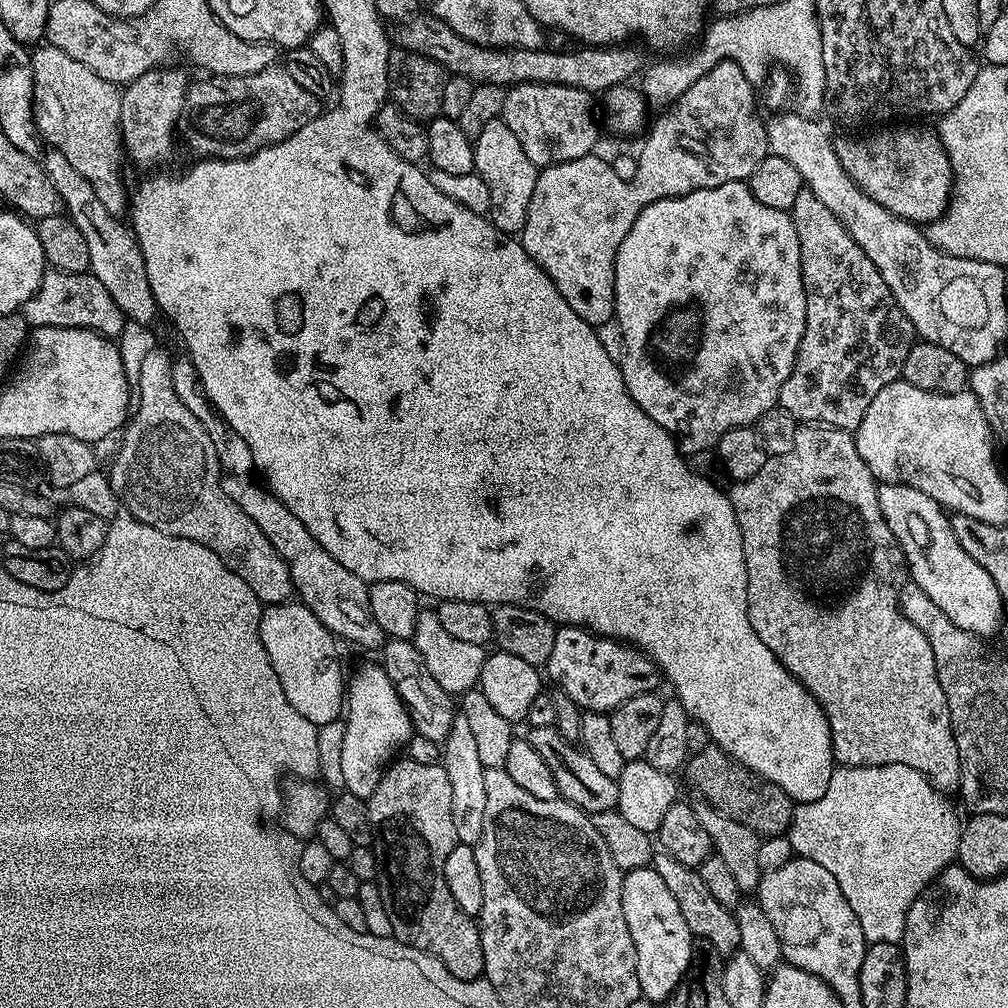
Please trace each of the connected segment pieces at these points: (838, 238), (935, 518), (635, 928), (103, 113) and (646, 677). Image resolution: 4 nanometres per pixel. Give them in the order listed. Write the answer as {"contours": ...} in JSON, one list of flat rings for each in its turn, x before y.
{"contours":[[[800,192,790,215,794,230,798,230,802,282,806,294,806,326,798,346,794,370,782,386,778,404,790,410,790,414,805,425,855,430,860,427,862,418,866,418,866,406,874,402,878,390,901,379,900,371,906,362,906,354,910,354,917,339,916,330,898,306,882,274,878,274,874,262,866,258,862,246,854,242,846,226,830,214,830,209,813,192]],[[880,484,876,493,882,518,886,518,886,526,890,526,894,538,904,551,911,583,922,586,926,598,935,602,938,610,942,610,942,614,946,614,946,618,950,618,954,626,973,632,981,638,994,635,1004,624,1006,606,998,594,998,586,994,586,994,578,990,578,990,574,986,574,986,570,982,570,982,566,978,566,978,562,974,562,974,558,966,554,966,550,962,550,958,538,954,538,949,513,938,502,934,502,930,494,922,494,922,490,914,490,914,486,909,484]],[[651,866,624,873,622,914,626,918,626,926,630,926,630,938,634,938,640,995,646,1000,663,1002,672,995,673,990,680,985,680,980,688,972,688,963,692,957,694,943,690,926,686,926,686,918,682,918,682,910,678,910,678,901,671,896,666,882,662,882,662,878]],[[40,46,32,52,32,69,34,70,34,110,36,125,41,136,66,156,70,166,94,186,94,194,110,215,120,218,129,211,130,192,124,189,124,180,120,177,120,152,122,156,122,137,120,134,120,93,117,85,106,82,106,78,98,78,90,66,82,66,70,54,62,54,62,50,51,46]],[[575,626,557,627,554,650,546,665,546,676,584,712,605,714,622,706,622,702,630,698,638,698,638,694,656,692,659,684,662,684,660,669,639,648]]]}

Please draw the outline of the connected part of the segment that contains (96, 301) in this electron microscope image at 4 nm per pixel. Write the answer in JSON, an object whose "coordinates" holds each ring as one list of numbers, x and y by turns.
{"coordinates":[[55,270,45,271,38,290,26,301,22,309,29,329,38,328,88,328,99,336,119,337,124,330,126,317,118,310,118,302,110,298,106,286,98,282,91,271,66,274]]}

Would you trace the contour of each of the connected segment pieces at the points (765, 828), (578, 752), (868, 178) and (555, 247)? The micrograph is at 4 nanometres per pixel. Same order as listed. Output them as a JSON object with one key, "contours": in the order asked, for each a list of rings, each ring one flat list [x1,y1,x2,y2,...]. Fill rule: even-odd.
{"contours":[[[713,746,702,750,702,754,689,755,686,761,687,772,689,782,700,791,699,795,706,803,734,818,734,822,750,826,750,830,754,830,762,838,787,833,792,821,793,800,778,786,756,772,751,772,732,756,727,756,721,748]],[[538,726,529,727,526,738,538,755,546,761,550,774,554,774,557,793,563,799,569,800,574,806,578,806,583,812,595,814,597,812,611,812,618,802,618,786,616,781,606,778,598,766,594,766,593,760,584,753,584,749,573,741,562,738,562,734,555,726,547,728]],[[884,126,867,134,837,135,836,153,846,174,874,202,917,226,927,226,943,216,952,199,954,177,948,151,942,146,939,131,896,127,900,126]],[[732,60,718,62,686,94,677,98,654,123,643,137,644,149,636,160,636,173,632,180,618,178,615,167,610,166,600,154,574,158,570,162,558,162,548,168,539,169,534,194,530,198,530,210,526,214,526,226,518,239,526,254,558,286,562,298,570,302,570,310,593,326,613,319,616,314,614,302,614,262,618,246,634,218,642,214,646,206,671,196,685,196,688,192,722,186,735,180,747,181,758,170,758,162,769,155,768,130,765,117,756,113,757,89,742,74,742,70]]]}

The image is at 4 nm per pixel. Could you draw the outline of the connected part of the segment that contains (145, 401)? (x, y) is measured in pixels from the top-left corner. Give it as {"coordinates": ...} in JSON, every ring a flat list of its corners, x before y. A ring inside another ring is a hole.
{"coordinates":[[152,348,150,355,144,359,142,382,138,389,140,405,137,408,135,405,123,429,124,441,116,452,116,461,112,464,112,472,110,471,112,488,120,497,121,505,134,518,154,526,167,536,190,538,214,550,214,554,222,558,225,566,234,574,238,574,238,578,242,578,242,582,246,582,250,590,254,590,261,605,283,604,294,592,288,563,279,556,278,550,271,545,270,539,266,538,254,521,223,492,218,454,215,453,214,444,210,442,202,423,190,414,190,410,179,401,178,394,174,392,174,383,171,382,173,357,167,356,162,348]]}

